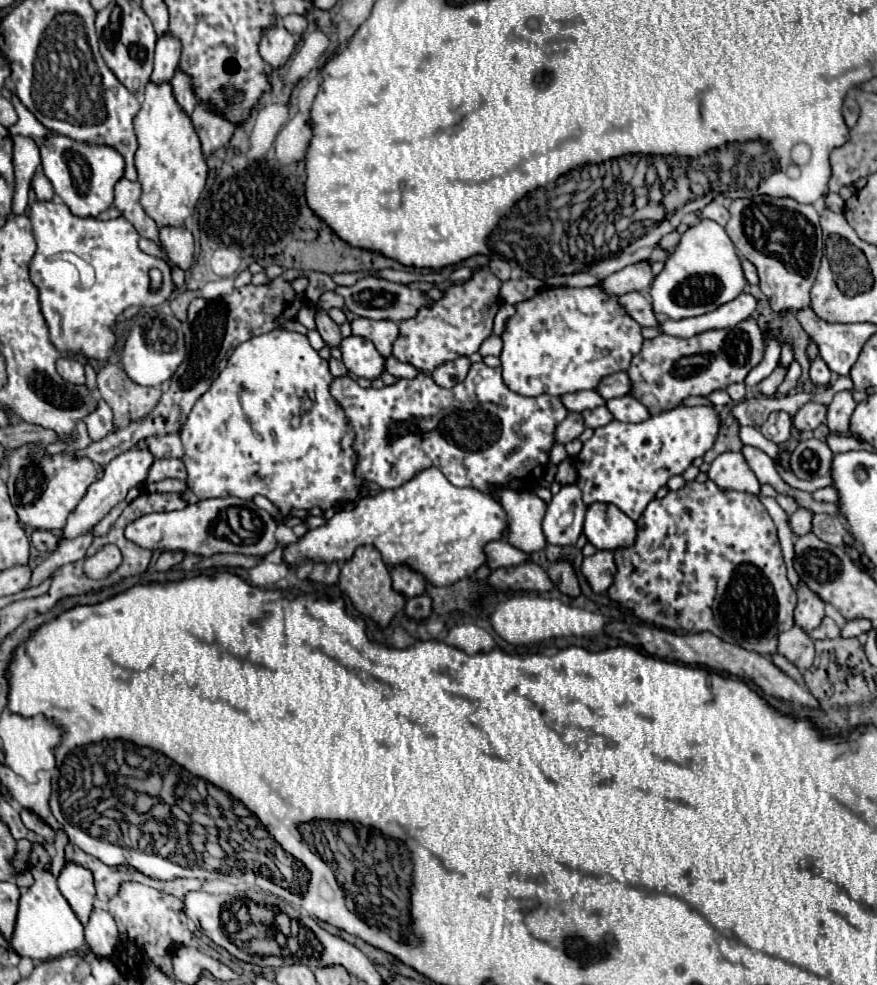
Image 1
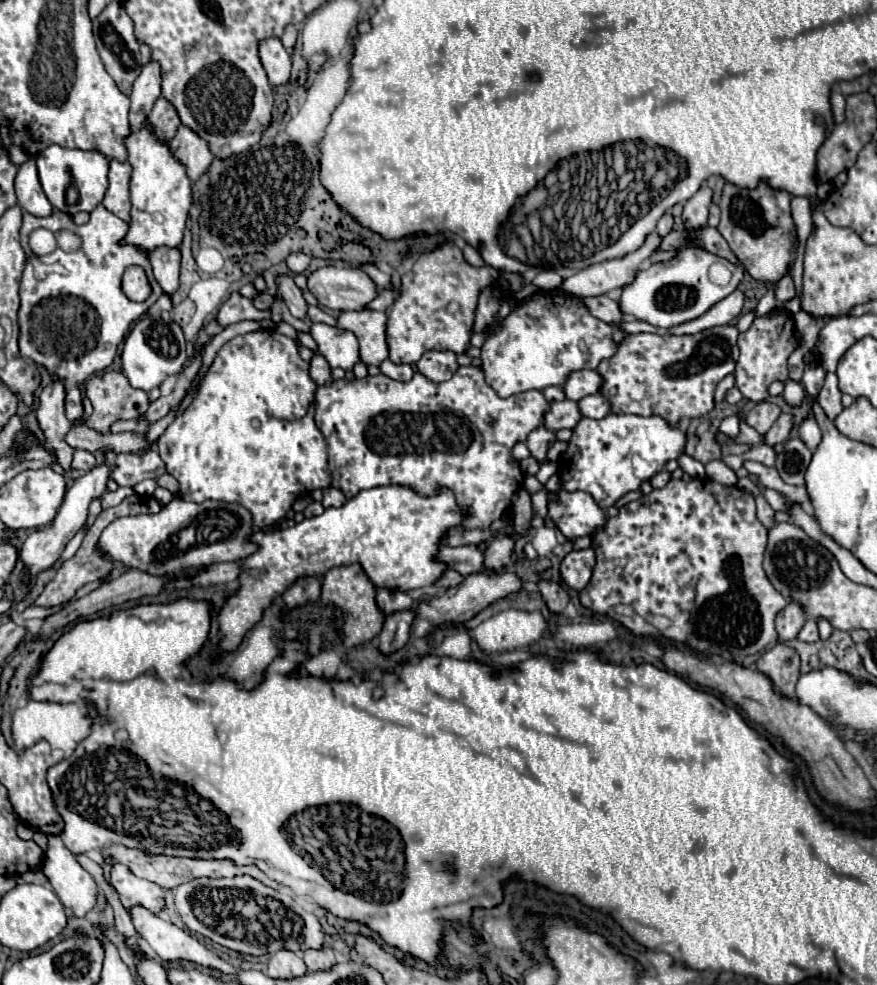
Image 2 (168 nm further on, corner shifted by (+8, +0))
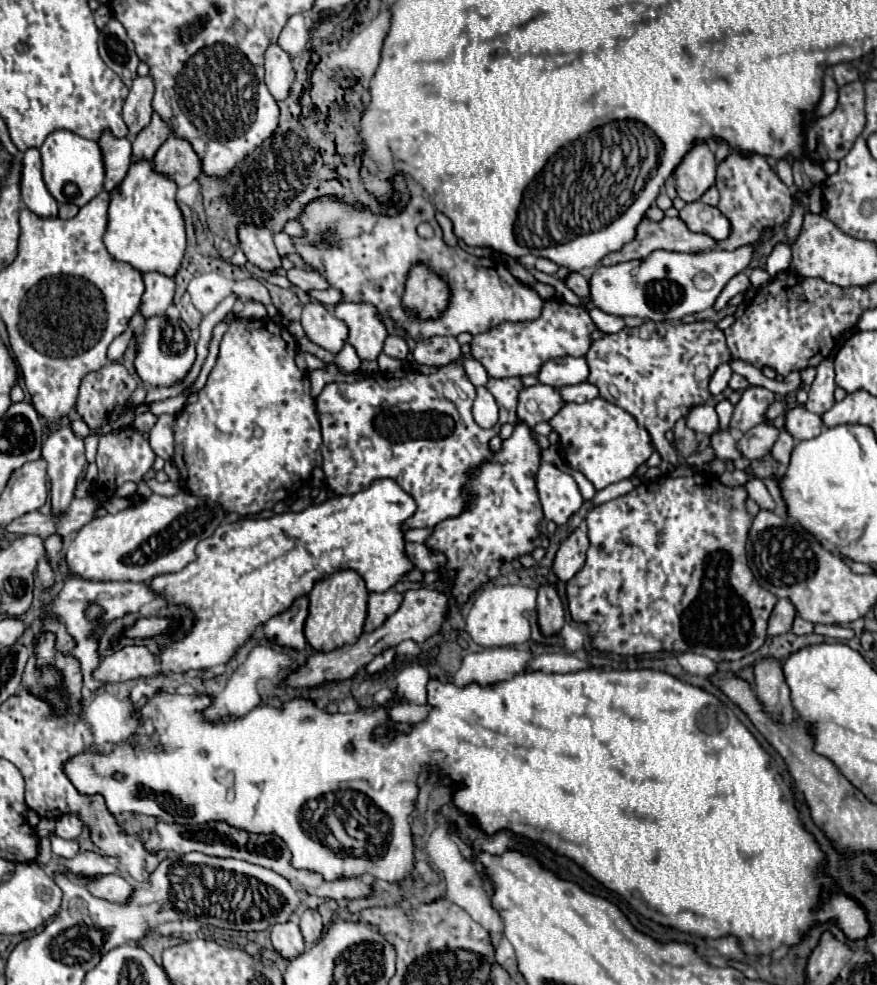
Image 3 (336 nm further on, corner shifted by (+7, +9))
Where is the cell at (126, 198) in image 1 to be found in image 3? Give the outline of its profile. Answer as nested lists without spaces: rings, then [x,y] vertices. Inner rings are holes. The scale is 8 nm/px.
[[[104,131],[100,135],[98,145],[100,145],[100,151],[102,151],[104,169],[106,169],[104,189],[112,191],[128,173],[132,147],[130,147],[128,139],[118,139],[118,137],[110,135],[110,131]]]

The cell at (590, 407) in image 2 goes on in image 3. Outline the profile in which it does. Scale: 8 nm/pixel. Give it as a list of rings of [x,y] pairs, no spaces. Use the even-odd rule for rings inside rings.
[[[584,381],[584,383],[578,383],[578,385],[570,385],[570,387],[558,387],[558,393],[562,395],[562,399],[566,403],[584,403],[584,401],[592,401],[594,397],[598,397],[598,389]]]

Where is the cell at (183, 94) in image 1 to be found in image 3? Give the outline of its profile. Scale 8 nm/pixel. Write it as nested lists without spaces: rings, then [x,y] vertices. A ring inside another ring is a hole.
[[[154,113],[150,125],[144,127],[132,143],[132,163],[142,159],[152,159],[168,135],[170,135],[168,125]]]

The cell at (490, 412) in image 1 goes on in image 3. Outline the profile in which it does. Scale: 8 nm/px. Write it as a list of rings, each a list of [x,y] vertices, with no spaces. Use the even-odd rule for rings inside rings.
[[[450,363],[442,367],[438,373],[422,375],[414,371],[396,371],[396,373],[376,373],[364,377],[354,383],[328,383],[316,399],[316,409],[322,425],[322,469],[326,477],[326,485],[336,495],[354,495],[376,479],[394,479],[414,501],[418,503],[418,511],[406,523],[412,527],[434,527],[436,523],[456,517],[464,509],[462,483],[468,473],[480,467],[484,461],[492,457],[488,441],[498,435],[500,425],[518,423],[516,403],[518,393],[522,391],[522,381],[514,379],[488,379],[488,391],[494,395],[500,419],[492,429],[482,429],[472,417],[472,403],[476,397],[474,385],[468,381],[464,367],[460,363]]]

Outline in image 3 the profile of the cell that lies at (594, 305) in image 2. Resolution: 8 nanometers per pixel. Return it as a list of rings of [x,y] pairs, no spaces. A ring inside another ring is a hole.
[[[570,271],[570,275],[566,277],[564,283],[566,283],[568,289],[572,289],[582,299],[586,299],[590,295],[590,291],[588,291],[588,279],[584,279],[584,275],[578,273],[578,271]]]

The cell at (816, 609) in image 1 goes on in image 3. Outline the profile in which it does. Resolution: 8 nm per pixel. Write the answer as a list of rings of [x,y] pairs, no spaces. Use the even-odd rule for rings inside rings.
[[[778,599],[770,621],[768,621],[768,635],[782,635],[792,629],[792,621],[796,617],[794,605],[788,599]]]

